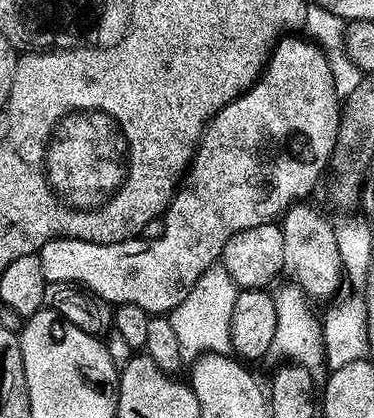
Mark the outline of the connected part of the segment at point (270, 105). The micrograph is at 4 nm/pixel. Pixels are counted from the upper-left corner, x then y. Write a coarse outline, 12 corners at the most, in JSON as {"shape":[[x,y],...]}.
{"shape":[[278,39],[205,127],[163,235],[49,240],[46,281],[172,312],[328,169],[330,57]]}

